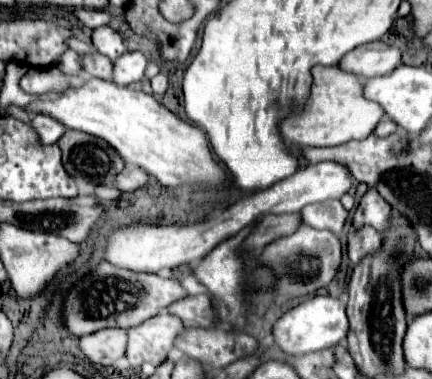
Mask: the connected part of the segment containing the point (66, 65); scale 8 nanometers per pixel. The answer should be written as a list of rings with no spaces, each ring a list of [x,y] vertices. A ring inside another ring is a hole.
[[[72,49],[68,53],[64,53],[64,57],[60,57],[60,61],[56,65],[58,65],[58,69],[62,69],[68,75],[82,75],[80,55],[76,51],[72,51]]]

